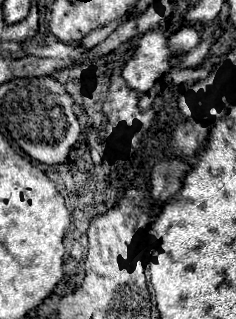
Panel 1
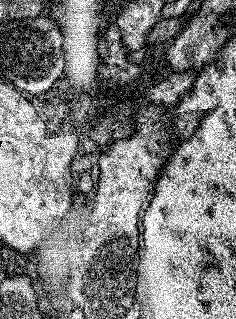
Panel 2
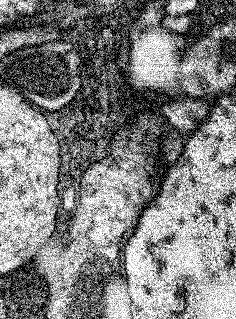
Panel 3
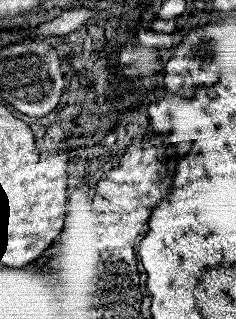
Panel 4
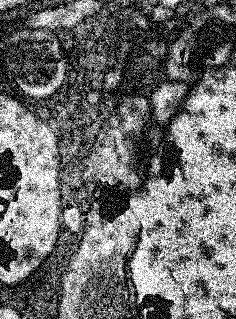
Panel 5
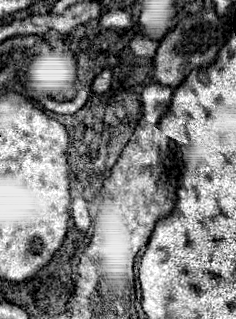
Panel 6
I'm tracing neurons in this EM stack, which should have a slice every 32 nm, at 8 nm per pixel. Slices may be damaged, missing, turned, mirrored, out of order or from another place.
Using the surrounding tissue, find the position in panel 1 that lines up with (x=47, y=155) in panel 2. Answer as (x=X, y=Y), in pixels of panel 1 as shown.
(x=36, y=235)

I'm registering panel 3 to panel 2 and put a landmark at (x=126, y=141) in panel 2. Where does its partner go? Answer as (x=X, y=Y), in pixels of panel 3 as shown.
(x=108, y=163)

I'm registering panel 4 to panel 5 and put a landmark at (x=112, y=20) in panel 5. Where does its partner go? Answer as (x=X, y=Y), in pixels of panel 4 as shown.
(x=112, y=26)

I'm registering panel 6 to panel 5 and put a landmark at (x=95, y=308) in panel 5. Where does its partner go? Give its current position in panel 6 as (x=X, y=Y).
(x=106, y=305)

